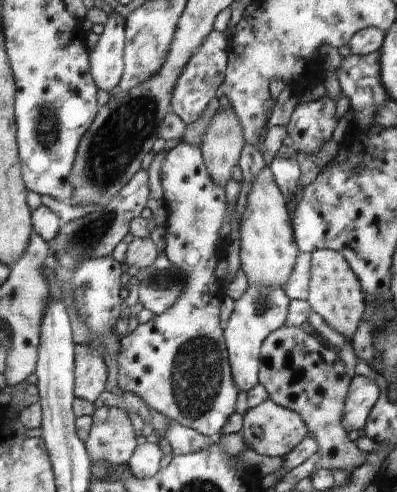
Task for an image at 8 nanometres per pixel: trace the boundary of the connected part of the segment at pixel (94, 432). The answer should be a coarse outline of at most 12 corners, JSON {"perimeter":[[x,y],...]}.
{"perimeter":[[95,410],[85,443],[94,467],[126,465],[138,447],[130,415]]}

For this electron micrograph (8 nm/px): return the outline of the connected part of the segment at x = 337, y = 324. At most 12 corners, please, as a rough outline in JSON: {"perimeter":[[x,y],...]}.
{"perimeter":[[339,251],[312,253],[307,302],[352,339],[368,304]]}

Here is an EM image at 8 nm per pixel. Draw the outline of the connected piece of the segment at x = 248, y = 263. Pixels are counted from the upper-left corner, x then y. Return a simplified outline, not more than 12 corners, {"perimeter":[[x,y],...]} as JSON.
{"perimeter":[[268,166],[241,221],[248,285],[283,288],[298,244]]}

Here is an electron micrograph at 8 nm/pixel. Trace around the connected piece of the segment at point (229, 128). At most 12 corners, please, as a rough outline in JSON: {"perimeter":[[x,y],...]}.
{"perimeter":[[219,110],[200,148],[212,180],[225,189],[242,160],[242,128]]}

